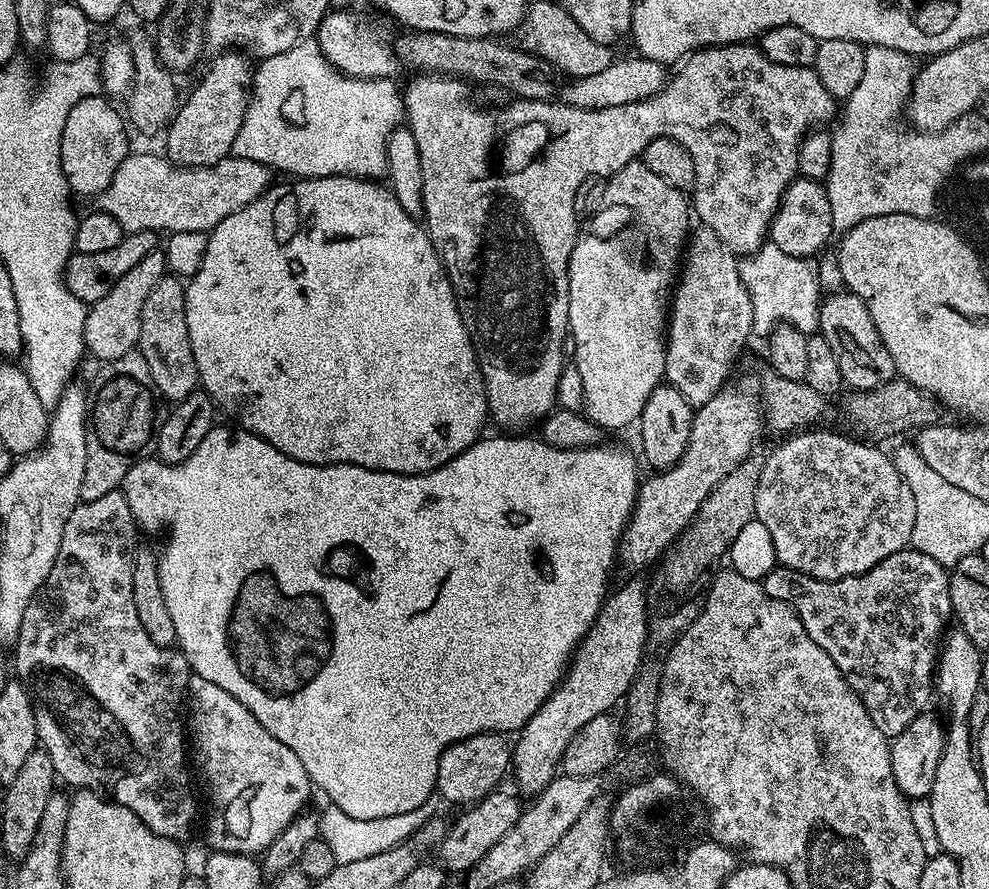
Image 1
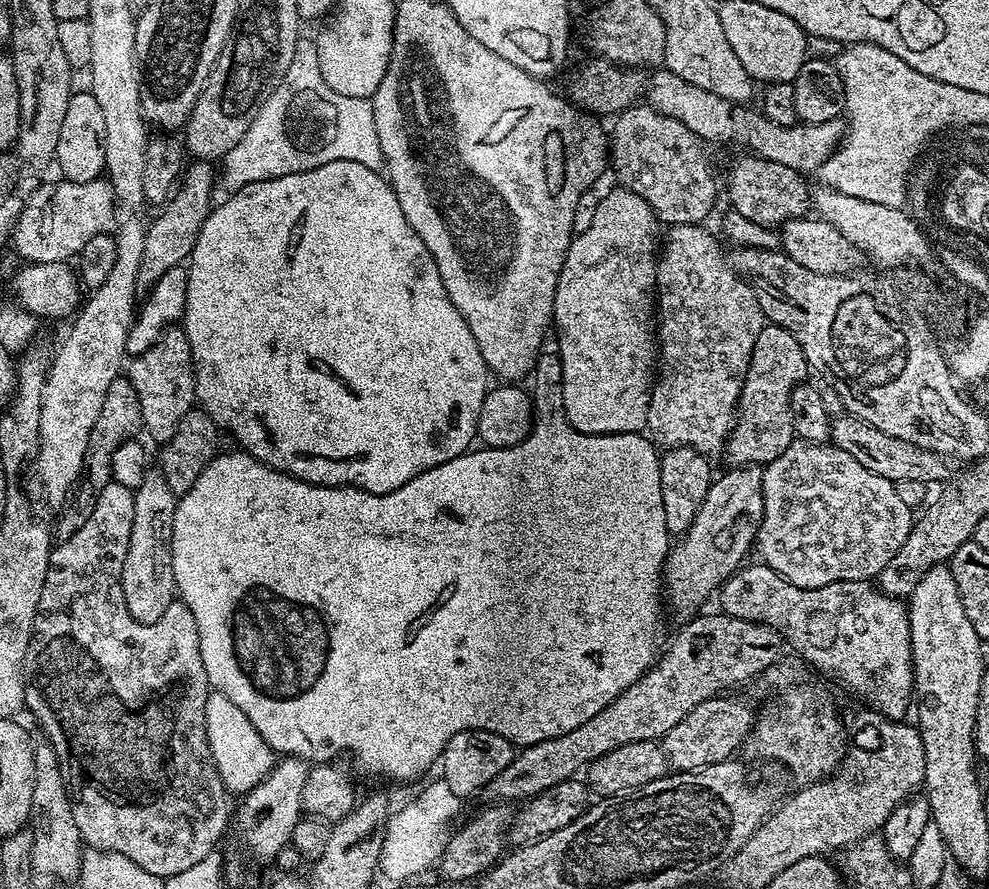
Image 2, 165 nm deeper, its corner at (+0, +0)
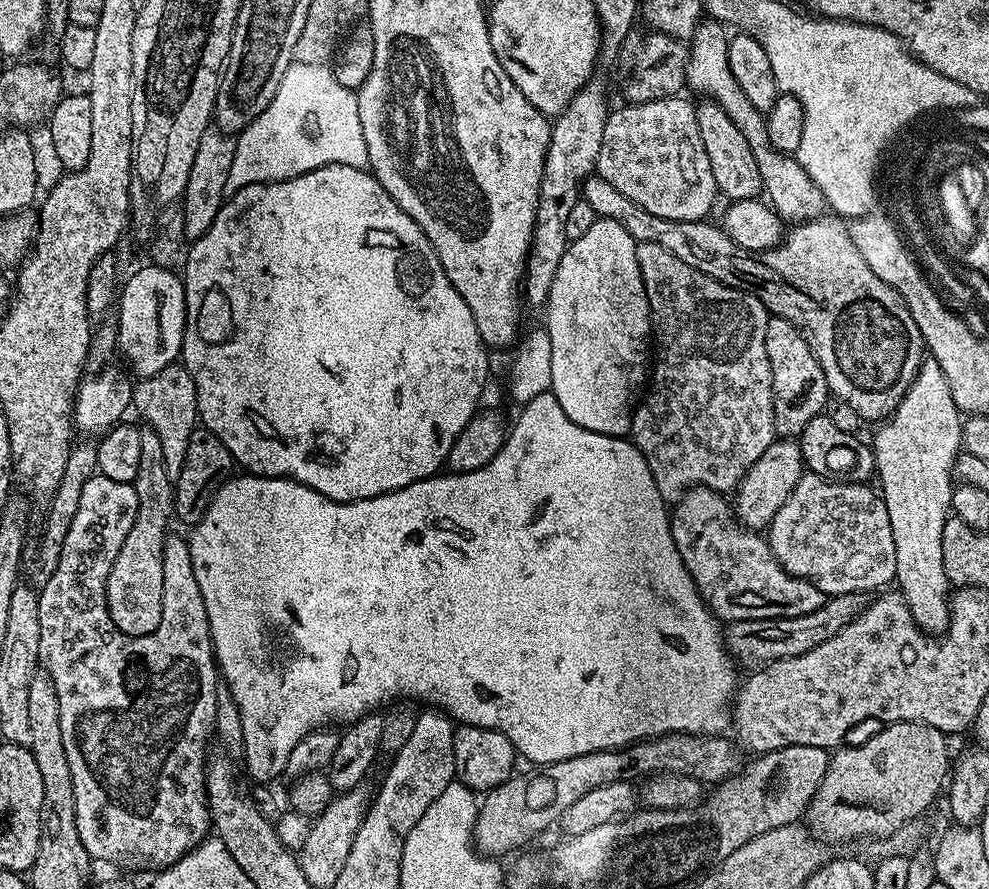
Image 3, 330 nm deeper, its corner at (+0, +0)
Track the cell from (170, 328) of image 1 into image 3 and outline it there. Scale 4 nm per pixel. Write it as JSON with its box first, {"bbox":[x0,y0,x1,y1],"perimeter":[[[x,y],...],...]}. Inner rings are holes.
{"bbox":[132,362,198,481],"perimeter":[[[175,362],[153,376],[143,377],[139,383],[132,390],[135,411],[140,411],[143,423],[152,428],[154,434],[158,434],[158,439],[162,442],[166,474],[172,481],[176,481],[182,470],[182,462],[186,462],[186,446],[190,442],[190,434],[198,427],[194,378],[190,378],[183,363]]]}

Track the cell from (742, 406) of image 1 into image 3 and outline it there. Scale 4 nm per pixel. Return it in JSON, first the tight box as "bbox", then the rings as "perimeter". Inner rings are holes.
{"bbox":[766,316,830,437],"perimeter":[[[772,316],[766,326],[766,354],[770,358],[772,371],[777,437],[799,437],[806,422],[825,411],[825,404],[830,399],[826,374],[822,374],[822,366],[818,366],[818,358],[814,358],[806,338],[802,338],[802,334],[790,322],[777,316]]]}

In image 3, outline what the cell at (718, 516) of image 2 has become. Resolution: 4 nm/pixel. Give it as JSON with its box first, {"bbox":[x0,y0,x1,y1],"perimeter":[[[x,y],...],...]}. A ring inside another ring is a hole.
{"bbox":[734,438,806,530],"perimeter":[[[777,438],[773,440],[772,445],[754,462],[754,466],[748,468],[744,479],[736,485],[734,489],[734,511],[736,519],[745,528],[753,530],[767,529],[771,524],[774,514],[790,498],[794,486],[803,478],[806,471],[804,458],[800,453],[799,443],[792,438]]]}

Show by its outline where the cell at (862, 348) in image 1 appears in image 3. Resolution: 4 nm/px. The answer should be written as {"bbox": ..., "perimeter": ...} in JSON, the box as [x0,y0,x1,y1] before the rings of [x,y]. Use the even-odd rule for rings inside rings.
{"bbox":[582,174,926,422],"perimeter":[[[595,174],[584,180],[582,199],[594,206],[599,219],[613,220],[626,226],[637,244],[654,242],[654,246],[670,250],[674,258],[682,258],[686,266],[694,266],[694,270],[731,288],[743,288],[756,293],[772,316],[790,322],[802,334],[802,338],[806,338],[814,358],[818,358],[818,366],[822,366],[822,374],[826,374],[829,393],[858,410],[861,421],[880,422],[891,416],[914,382],[920,361],[926,356],[918,322],[914,322],[902,294],[882,282],[882,278],[878,278],[878,274],[866,266],[866,258],[862,258],[862,254],[858,254],[858,246],[854,246],[849,225],[840,216],[823,214],[814,220],[797,223],[776,247],[764,252],[751,252],[735,244],[717,225],[715,228],[704,220],[658,218],[658,214],[650,214],[650,210],[638,206],[638,202],[630,202],[626,194],[614,190],[610,182]]]}

